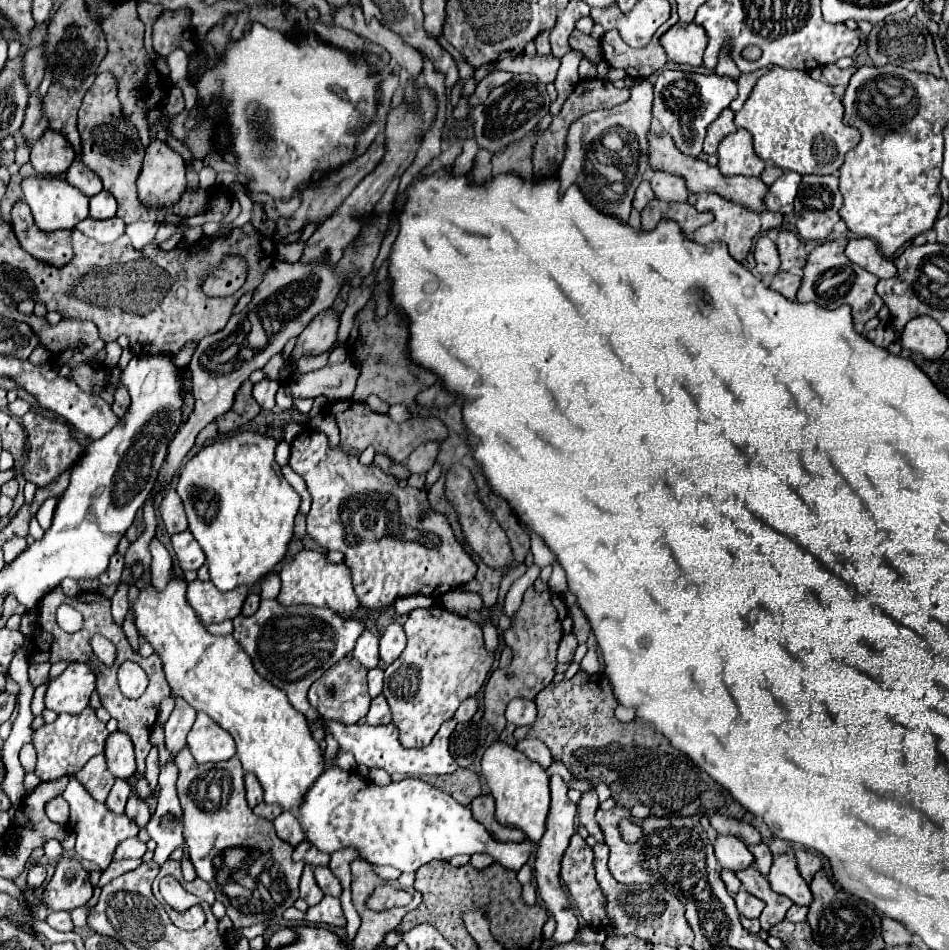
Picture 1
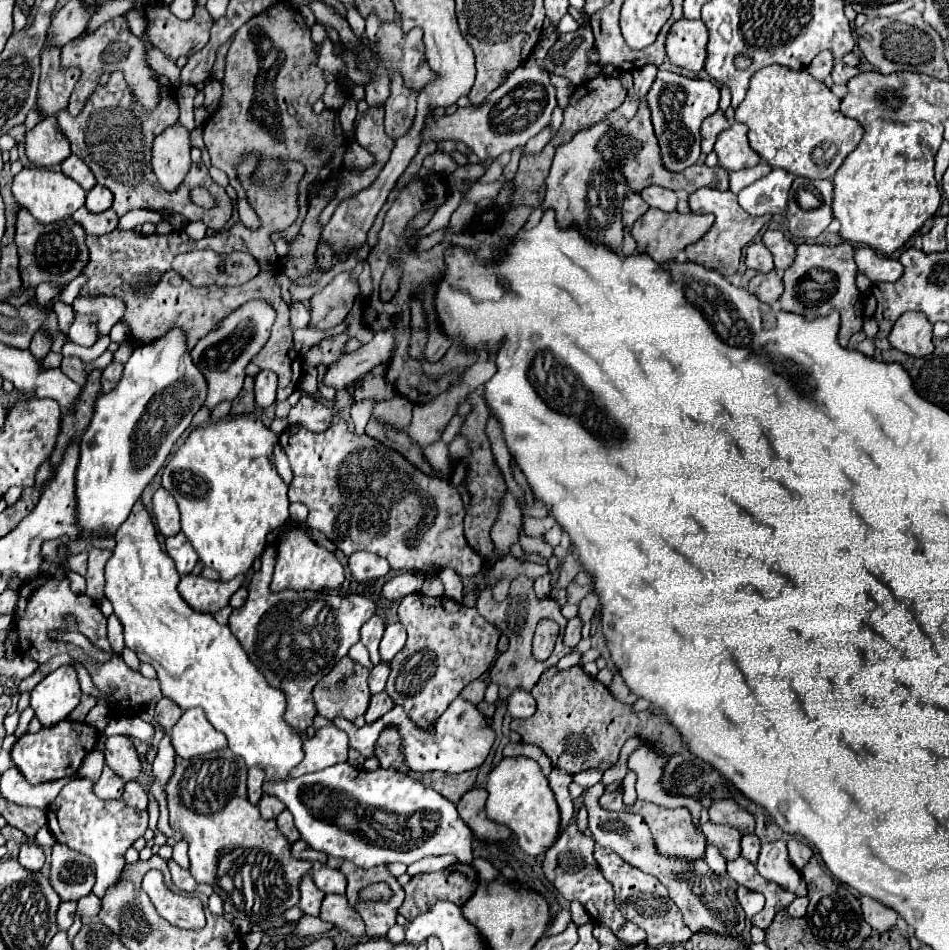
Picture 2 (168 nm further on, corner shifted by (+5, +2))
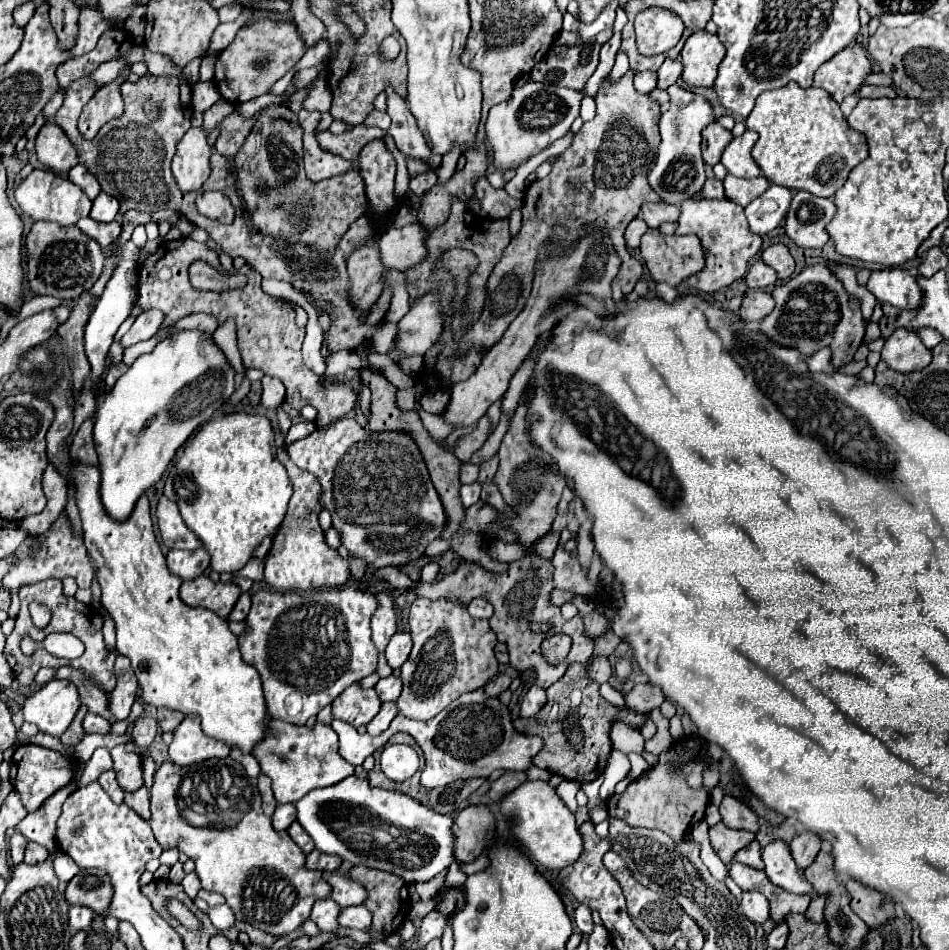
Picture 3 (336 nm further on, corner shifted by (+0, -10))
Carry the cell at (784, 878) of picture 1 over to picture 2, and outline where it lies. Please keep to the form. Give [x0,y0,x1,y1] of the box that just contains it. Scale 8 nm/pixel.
[757,841,807,895]

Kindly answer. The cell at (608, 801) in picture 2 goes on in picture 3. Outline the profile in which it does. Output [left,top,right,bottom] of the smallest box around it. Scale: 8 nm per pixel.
[608,743,710,843]

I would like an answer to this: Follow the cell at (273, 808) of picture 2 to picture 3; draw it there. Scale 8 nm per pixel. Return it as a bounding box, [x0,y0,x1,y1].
[272,803,296,829]

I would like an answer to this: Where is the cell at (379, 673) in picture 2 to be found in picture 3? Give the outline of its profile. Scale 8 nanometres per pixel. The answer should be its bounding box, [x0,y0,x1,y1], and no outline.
[374,675,402,701]

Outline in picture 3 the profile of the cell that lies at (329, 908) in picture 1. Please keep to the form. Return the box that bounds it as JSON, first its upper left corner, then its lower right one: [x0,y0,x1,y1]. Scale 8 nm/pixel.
[338,905,372,931]

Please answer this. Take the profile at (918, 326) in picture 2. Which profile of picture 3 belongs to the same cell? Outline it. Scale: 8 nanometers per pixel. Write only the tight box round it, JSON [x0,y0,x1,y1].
[882,329,932,373]

